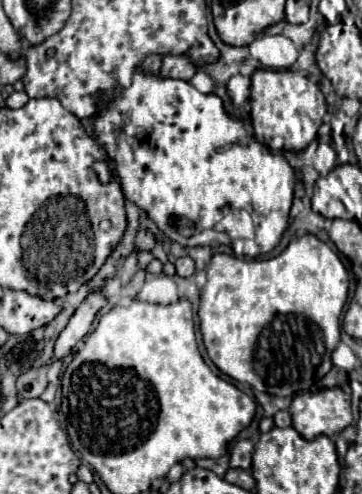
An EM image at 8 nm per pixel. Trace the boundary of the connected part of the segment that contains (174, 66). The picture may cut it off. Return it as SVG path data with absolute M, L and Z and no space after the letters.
M166 55L162 69L160 69L160 77L168 77L168 79L182 79L182 81L190 81L194 77L196 69L194 65L184 57L184 55Z

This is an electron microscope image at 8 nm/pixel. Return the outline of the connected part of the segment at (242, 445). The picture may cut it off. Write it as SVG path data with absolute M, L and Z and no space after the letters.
M240 439L232 449L230 467L240 467L248 471L252 465L252 449L254 449L254 443L250 439Z

